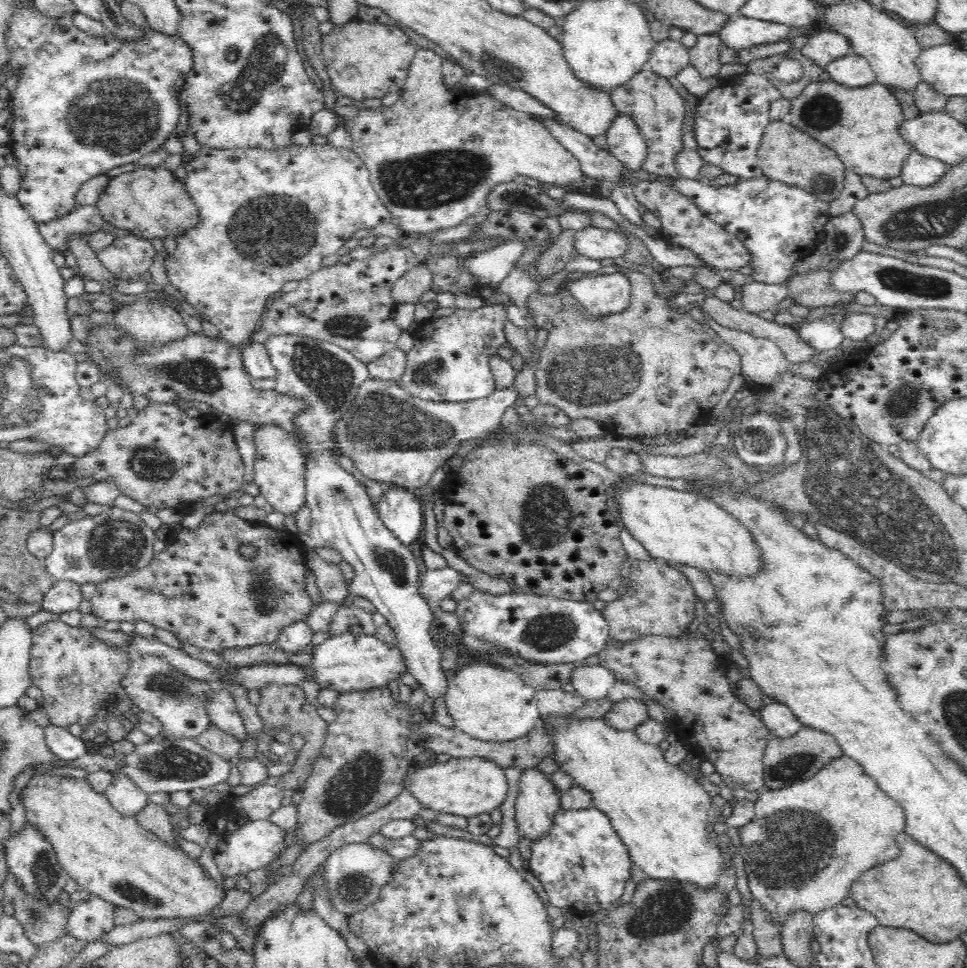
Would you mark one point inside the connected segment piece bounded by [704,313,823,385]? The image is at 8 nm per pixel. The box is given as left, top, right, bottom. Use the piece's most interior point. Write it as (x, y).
(762, 360)

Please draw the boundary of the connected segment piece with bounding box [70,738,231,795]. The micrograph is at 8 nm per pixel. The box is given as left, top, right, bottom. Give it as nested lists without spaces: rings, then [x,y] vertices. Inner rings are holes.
[[[164,738],[161,742],[149,741],[136,746],[134,752],[128,754],[124,759],[118,761],[116,756],[106,758],[100,752],[88,752],[85,756],[70,760],[73,768],[82,768],[88,773],[95,773],[100,770],[116,775],[123,772],[141,790],[148,795],[156,792],[170,794],[187,791],[191,792],[196,788],[210,790],[217,784],[227,783],[231,773],[231,765],[220,756],[204,749],[198,744],[197,739],[176,739]]]

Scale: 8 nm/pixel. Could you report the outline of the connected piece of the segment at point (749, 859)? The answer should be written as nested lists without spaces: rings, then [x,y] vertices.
[[[843,755],[841,758],[832,760],[823,770],[820,770],[813,778],[806,781],[800,781],[793,786],[788,786],[780,790],[769,790],[760,794],[759,798],[754,802],[755,813],[752,822],[748,822],[746,826],[738,828],[740,831],[740,856],[744,863],[744,870],[748,874],[748,885],[754,901],[760,903],[761,908],[769,912],[769,917],[774,924],[783,924],[788,918],[788,914],[792,912],[800,912],[805,910],[814,915],[818,915],[822,910],[834,908],[834,906],[842,905],[842,901],[849,898],[852,886],[859,878],[868,872],[872,866],[884,864],[888,860],[896,858],[900,854],[900,847],[897,845],[897,836],[905,831],[905,813],[902,807],[892,798],[889,798],[879,787],[874,779],[864,773],[862,766],[852,758]]]

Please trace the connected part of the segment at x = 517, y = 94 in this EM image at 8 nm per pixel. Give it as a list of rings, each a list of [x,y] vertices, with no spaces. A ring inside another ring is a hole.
[[[492,83],[483,93],[490,95],[506,106],[512,107],[514,110],[530,113],[536,118],[556,119],[556,121],[560,121],[557,120],[557,116],[553,110],[550,110],[545,104],[542,104],[523,90],[510,88],[508,85]]]

